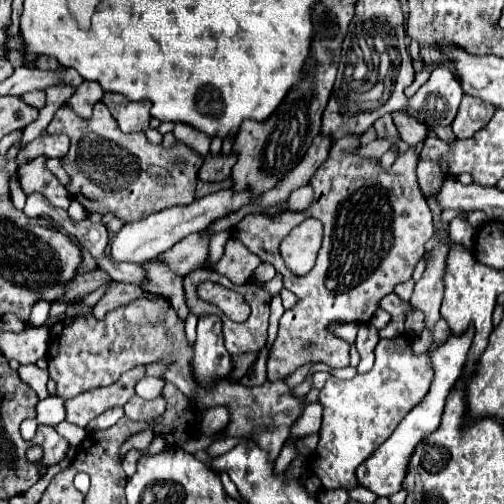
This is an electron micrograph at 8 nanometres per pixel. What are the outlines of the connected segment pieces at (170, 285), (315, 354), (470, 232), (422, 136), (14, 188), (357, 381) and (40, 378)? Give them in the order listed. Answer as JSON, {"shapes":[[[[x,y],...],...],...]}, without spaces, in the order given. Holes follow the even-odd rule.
{"shapes":[[[[147,261],[147,263],[143,263],[143,267],[145,267],[147,279],[149,279],[143,289],[165,295],[171,301],[171,307],[181,317],[181,321],[187,321],[189,313],[187,313],[187,305],[183,301],[183,279],[157,261]]],[[[343,137],[333,143],[329,159],[319,167],[311,179],[315,197],[311,207],[301,213],[285,211],[279,217],[247,215],[233,227],[233,237],[243,241],[247,249],[275,265],[283,275],[285,287],[297,295],[297,305],[285,311],[279,321],[279,333],[271,347],[267,361],[267,375],[271,381],[291,375],[297,367],[309,361],[321,361],[331,367],[349,365],[349,343],[333,337],[327,327],[331,321],[365,323],[379,309],[379,303],[395,285],[411,279],[417,261],[425,253],[425,243],[433,237],[433,213],[423,201],[415,167],[415,149],[385,171],[377,173],[377,159],[367,161],[353,157],[351,151],[359,147],[359,137]],[[307,217],[323,219],[325,235],[317,255],[315,267],[307,275],[295,275],[279,255],[281,241],[289,231]]],[[[453,219],[449,223],[449,241],[461,243],[467,249],[473,249],[473,239],[475,239],[475,229],[469,225],[469,221]]],[[[393,113],[393,121],[395,121],[395,127],[401,135],[401,139],[409,145],[409,147],[417,147],[421,141],[427,139],[427,125],[413,119],[413,117],[407,117],[403,113]]],[[[11,178],[9,185],[9,191],[11,191],[11,201],[13,205],[15,205],[17,209],[23,209],[23,205],[25,205],[25,193],[21,191],[18,180],[16,178]]],[[[395,337],[395,339],[379,339],[375,347],[375,365],[369,373],[355,375],[349,381],[341,381],[331,377],[325,387],[319,393],[319,401],[323,405],[323,425],[321,425],[321,439],[315,451],[313,467],[317,477],[323,483],[323,489],[355,489],[359,487],[359,481],[355,477],[355,469],[373,453],[375,445],[381,445],[393,431],[393,427],[401,421],[403,413],[413,407],[413,399],[421,399],[427,393],[427,385],[431,383],[431,367],[427,361],[427,355],[415,357],[407,347],[407,337]]],[[[21,365],[17,369],[19,377],[23,383],[27,383],[39,399],[45,399],[49,397],[49,391],[47,391],[47,379],[49,379],[49,373],[47,369],[39,369],[37,365]]]]}

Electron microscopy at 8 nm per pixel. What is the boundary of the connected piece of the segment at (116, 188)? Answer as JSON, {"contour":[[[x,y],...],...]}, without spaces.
{"contour":[[[101,101],[95,105],[89,119],[77,117],[63,105],[49,123],[47,133],[65,133],[71,137],[71,149],[61,159],[61,165],[71,177],[69,193],[87,213],[113,211],[121,221],[131,223],[161,209],[195,201],[197,169],[201,167],[203,157],[181,141],[165,149],[163,145],[149,143],[145,133],[123,133]]]}

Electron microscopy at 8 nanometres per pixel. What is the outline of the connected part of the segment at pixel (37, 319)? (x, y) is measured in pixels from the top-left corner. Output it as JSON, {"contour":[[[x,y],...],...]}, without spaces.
{"contour":[[[45,299],[37,301],[37,303],[33,305],[33,309],[31,309],[31,319],[29,319],[29,323],[31,323],[31,325],[35,325],[35,327],[43,325],[43,323],[47,321],[47,315],[49,315],[49,307],[51,307],[51,303],[47,303]]]}

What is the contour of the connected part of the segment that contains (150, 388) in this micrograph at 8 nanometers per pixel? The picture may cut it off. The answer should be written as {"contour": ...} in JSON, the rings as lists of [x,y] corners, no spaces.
{"contour":[[[143,377],[137,383],[137,395],[143,399],[155,399],[161,395],[165,387],[165,379],[163,377]]]}

